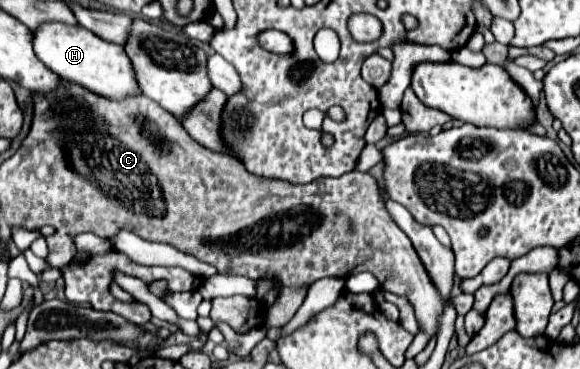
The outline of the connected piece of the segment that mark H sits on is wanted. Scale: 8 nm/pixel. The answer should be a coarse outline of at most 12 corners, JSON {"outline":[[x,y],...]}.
{"outline":[[44,22],[46,68],[110,100],[140,92],[124,48]]}

